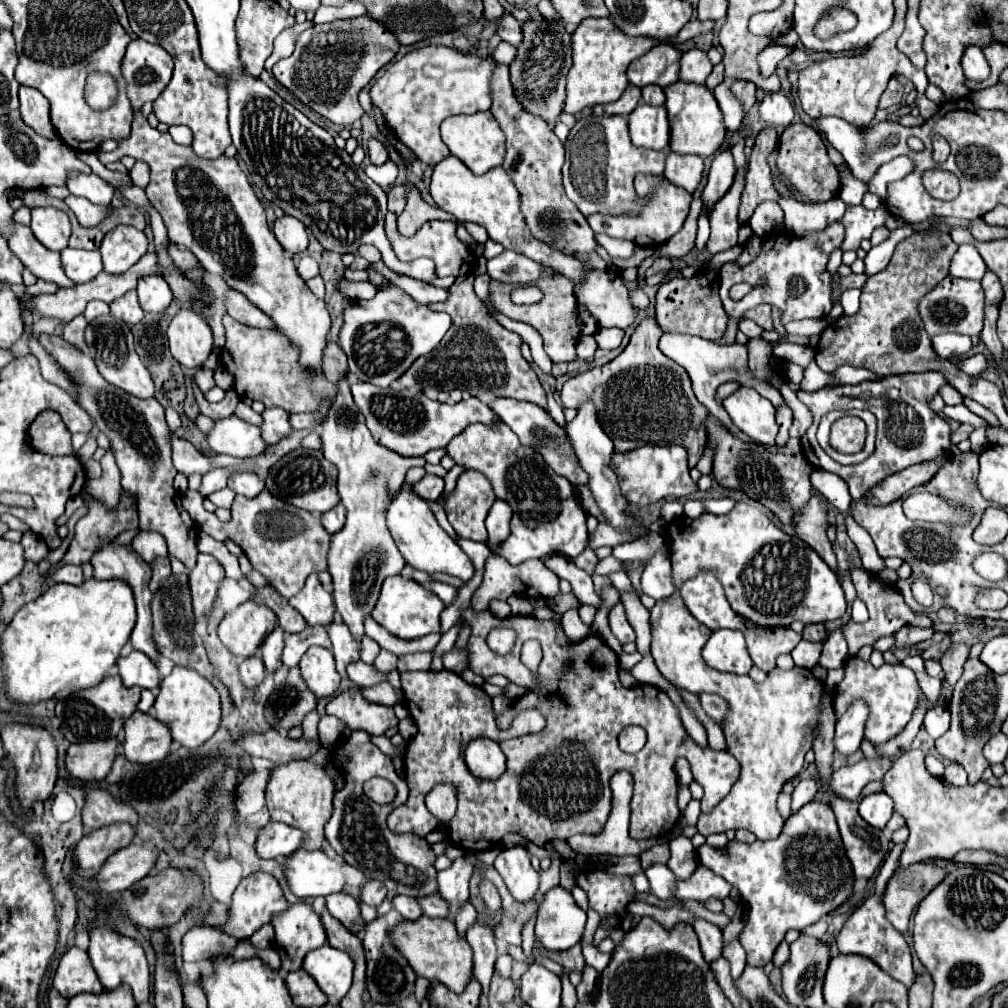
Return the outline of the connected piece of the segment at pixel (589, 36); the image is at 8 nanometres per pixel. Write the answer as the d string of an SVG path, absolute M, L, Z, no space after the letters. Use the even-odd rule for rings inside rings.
M586 19L578 25L578 29L572 35L572 59L574 65L568 73L566 83L566 103L564 113L580 113L586 105L598 105L598 103L610 103L620 99L624 89L628 87L626 69L628 65L642 57L650 47L654 47L660 41L652 39L634 39L624 35L610 19Z

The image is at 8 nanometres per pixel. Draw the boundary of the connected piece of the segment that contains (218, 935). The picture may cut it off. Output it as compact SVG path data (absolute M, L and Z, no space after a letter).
M194 927L182 939L182 959L184 961L200 961L214 959L214 955L232 955L238 939L226 935L218 927Z

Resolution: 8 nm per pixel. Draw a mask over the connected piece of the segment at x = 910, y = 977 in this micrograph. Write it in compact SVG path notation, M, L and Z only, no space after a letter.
M896 844L887 854L879 873L876 877L876 893L872 897L868 897L850 917L848 921L844 923L842 931L838 933L836 937L836 945L838 945L838 951L840 953L858 953L858 955L864 955L868 959L872 959L876 965L880 965L890 977L894 977L896 981L904 983L906 987L912 985L914 981L914 971L912 971L912 957L910 957L910 949L908 949L908 943L904 941L902 933L898 933L892 923L884 917L884 905L882 905L882 895L886 884L890 877L897 869L900 855L903 851L904 844Z

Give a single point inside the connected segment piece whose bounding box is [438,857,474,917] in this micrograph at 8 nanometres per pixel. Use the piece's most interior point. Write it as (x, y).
(453, 882)

